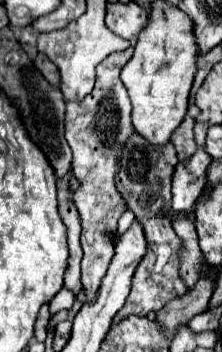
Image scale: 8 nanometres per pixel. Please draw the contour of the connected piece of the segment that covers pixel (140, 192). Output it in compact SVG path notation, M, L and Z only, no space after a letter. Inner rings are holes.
M133 133L119 161L117 173L117 189L125 199L127 207L133 209L137 221L141 221L147 235L147 255L139 263L133 275L131 293L123 305L123 309L113 317L113 323L123 321L129 315L145 317L149 311L159 311L167 301L185 295L185 285L177 277L177 235L173 233L169 211L171 211L171 177L177 167L175 147L169 141L167 145L153 145L139 133Z

